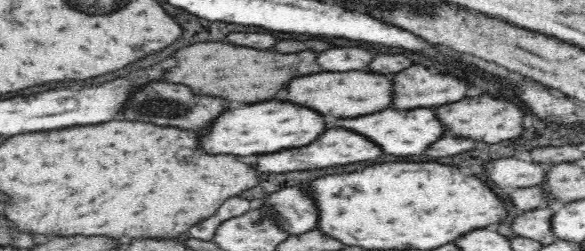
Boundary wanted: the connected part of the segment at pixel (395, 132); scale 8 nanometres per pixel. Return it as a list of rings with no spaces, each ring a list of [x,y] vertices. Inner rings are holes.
[[[417,108],[417,110],[381,110],[377,114],[367,114],[367,116],[359,116],[359,118],[345,118],[345,120],[337,120],[335,124],[327,124],[327,128],[345,128],[345,130],[357,130],[357,134],[369,138],[373,144],[381,146],[381,150],[385,154],[391,156],[415,156],[421,154],[427,146],[431,146],[437,138],[441,138],[443,126],[439,124],[435,112],[431,108]]]

